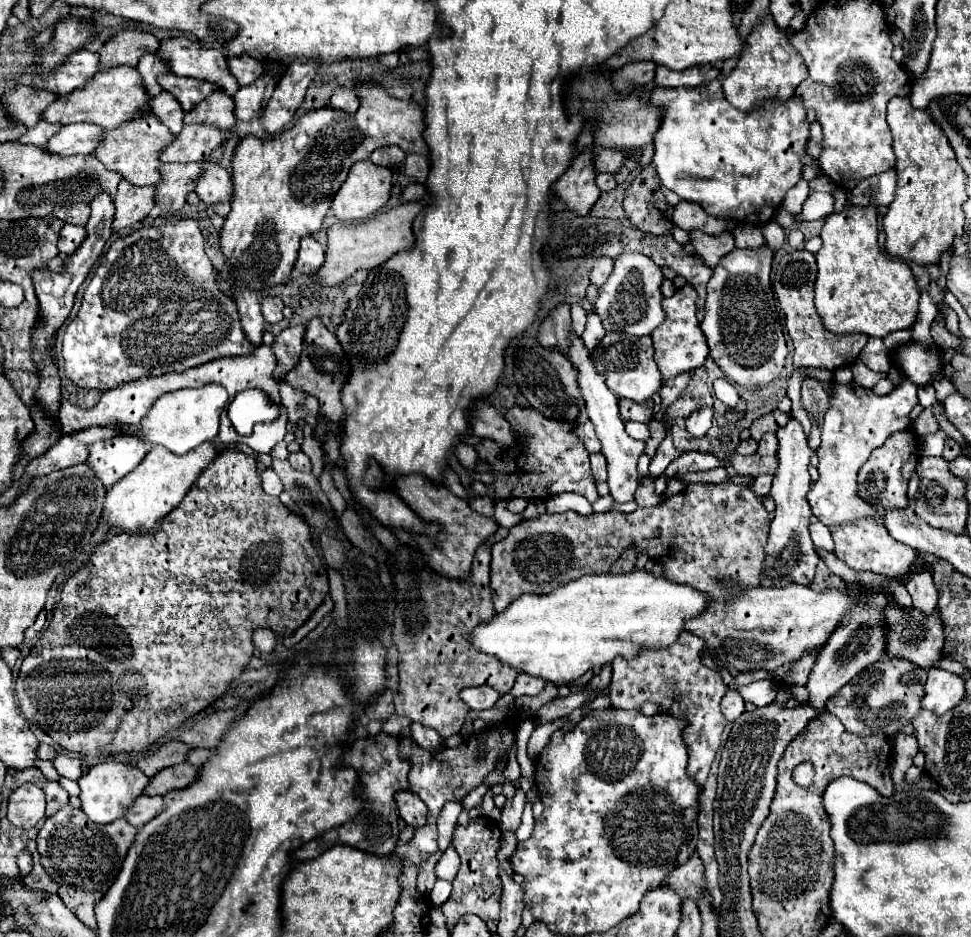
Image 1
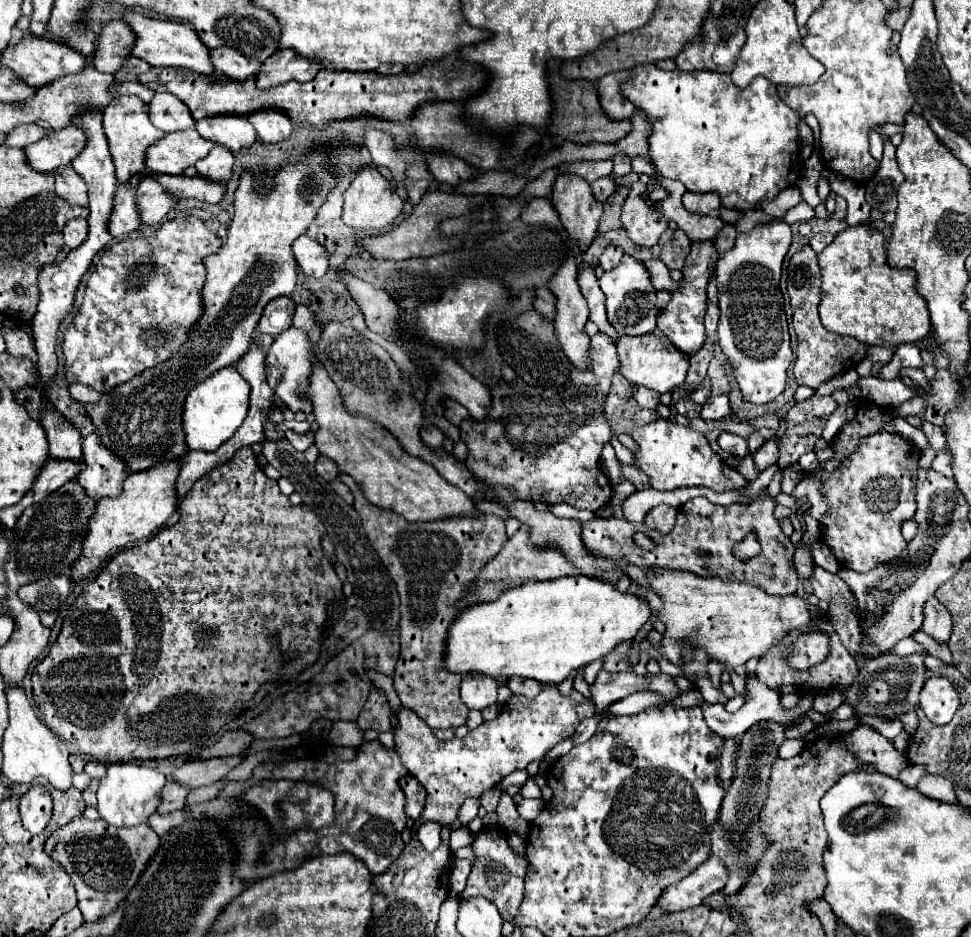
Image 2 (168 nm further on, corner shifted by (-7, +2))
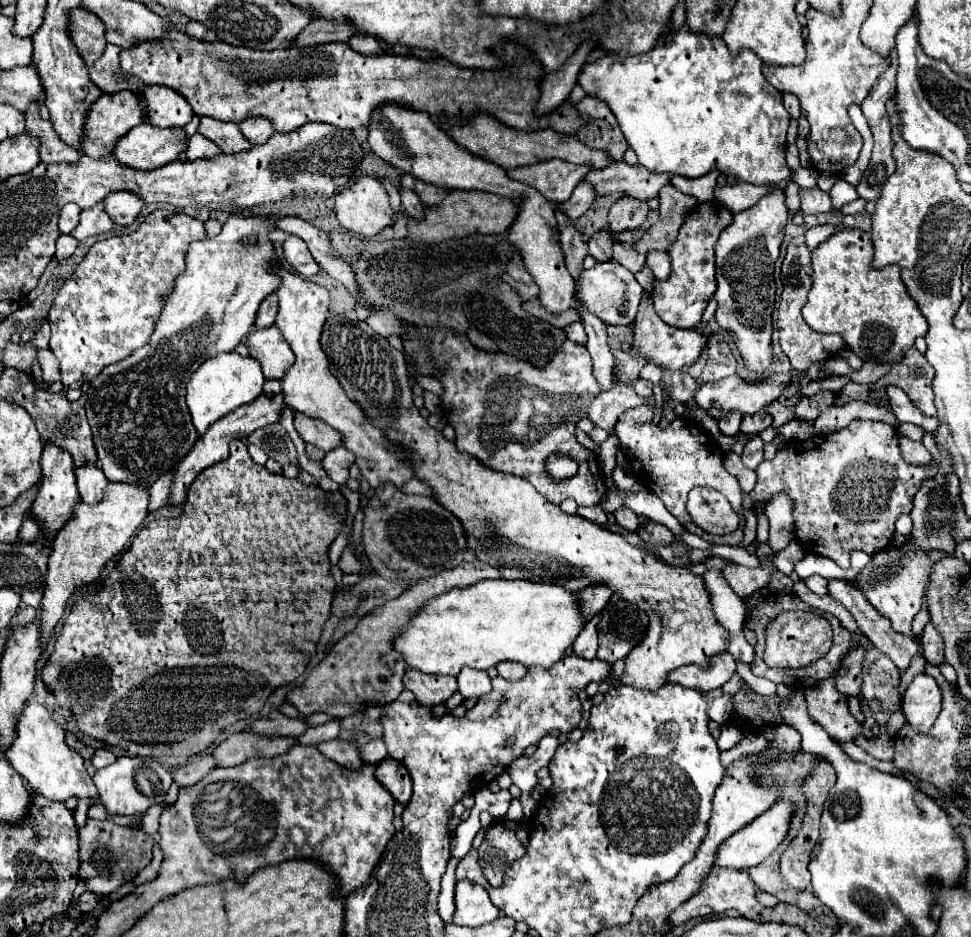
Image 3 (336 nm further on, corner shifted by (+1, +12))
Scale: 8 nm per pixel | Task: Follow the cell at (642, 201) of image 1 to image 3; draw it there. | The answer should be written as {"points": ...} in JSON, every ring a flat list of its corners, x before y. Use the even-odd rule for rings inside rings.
{"points":[[623,197,609,211,609,231,617,235,623,231,637,229,643,225,647,215,649,215,649,207,645,201]]}

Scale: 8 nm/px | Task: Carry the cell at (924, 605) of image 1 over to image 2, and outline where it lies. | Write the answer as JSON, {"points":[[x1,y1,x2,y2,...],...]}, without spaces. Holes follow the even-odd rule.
{"points":[[931,597,923,607,923,631,937,639,939,643,947,643,951,635,951,615,949,611,939,603,937,597]]}

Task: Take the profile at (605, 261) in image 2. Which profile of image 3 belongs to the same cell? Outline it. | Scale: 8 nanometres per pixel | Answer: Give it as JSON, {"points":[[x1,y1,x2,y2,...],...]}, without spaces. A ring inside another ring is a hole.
{"points":[[599,231,589,239,589,255,593,255,597,261,609,261,611,247,613,247,613,239,605,231]]}

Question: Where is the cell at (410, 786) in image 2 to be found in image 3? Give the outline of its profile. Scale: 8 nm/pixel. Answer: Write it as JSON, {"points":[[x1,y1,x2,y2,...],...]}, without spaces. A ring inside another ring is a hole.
{"points":[[385,757,375,767,375,779,383,783,383,787,403,805,411,799,411,777,407,775,407,769,401,763,395,763,395,759]]}

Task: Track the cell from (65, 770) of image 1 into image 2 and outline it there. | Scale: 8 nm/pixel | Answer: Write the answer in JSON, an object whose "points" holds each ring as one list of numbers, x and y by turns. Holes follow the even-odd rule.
{"points":[[89,761,87,765,85,765,85,773,91,777,91,779,101,779,103,777,103,773,105,773,105,763,99,763,99,761]]}

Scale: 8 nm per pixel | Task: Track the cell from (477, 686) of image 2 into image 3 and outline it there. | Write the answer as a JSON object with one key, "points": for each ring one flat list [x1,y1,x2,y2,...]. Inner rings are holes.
{"points":[[461,669,457,675,459,683,459,693,469,699,469,697,481,697,491,691,491,677,485,671,475,671,475,669]]}

